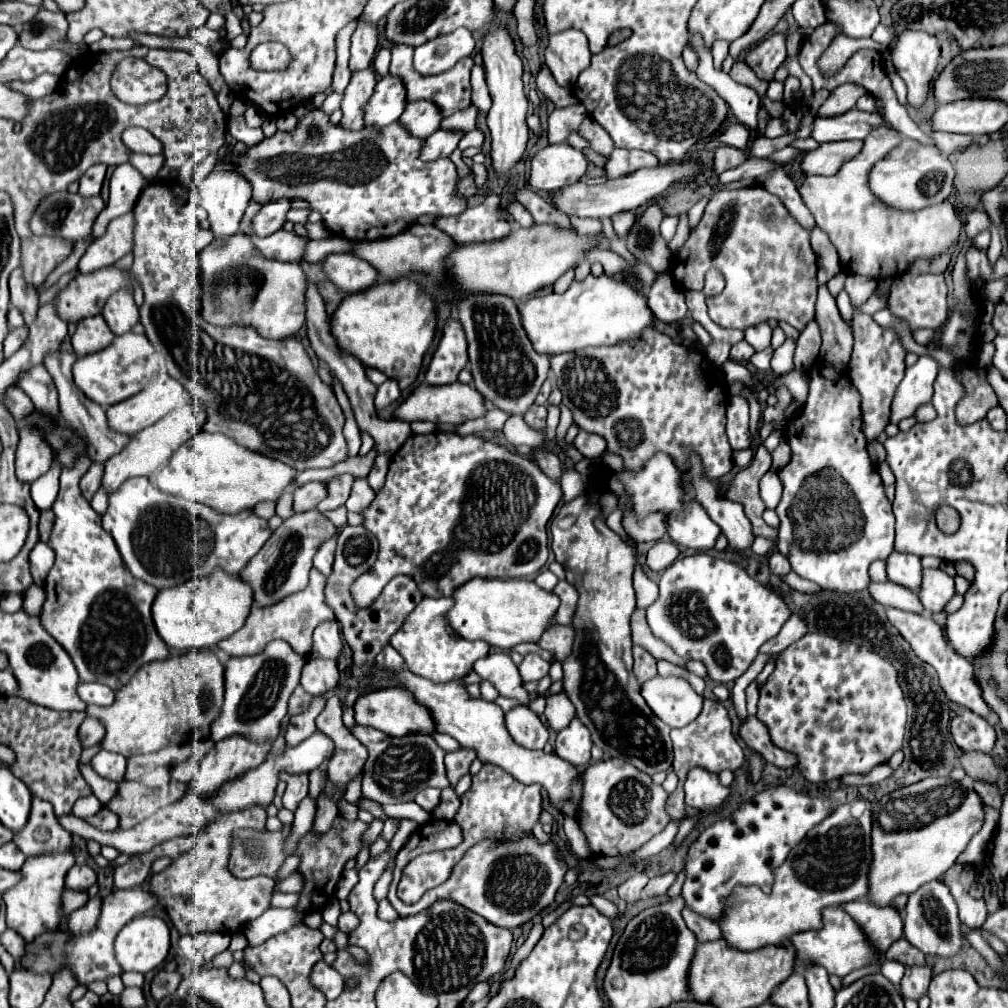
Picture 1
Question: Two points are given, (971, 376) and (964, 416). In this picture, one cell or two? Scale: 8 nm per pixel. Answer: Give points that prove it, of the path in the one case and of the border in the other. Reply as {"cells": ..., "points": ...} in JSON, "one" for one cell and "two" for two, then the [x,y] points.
{"cells":"one","points":[[967,402]]}

